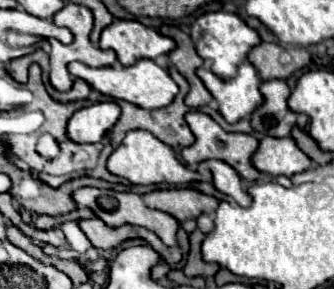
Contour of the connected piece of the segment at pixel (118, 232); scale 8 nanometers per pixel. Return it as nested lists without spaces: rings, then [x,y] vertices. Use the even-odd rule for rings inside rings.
[[[100,218],[80,220],[78,224],[80,224],[82,232],[88,236],[88,240],[92,242],[92,246],[100,248],[100,250],[112,250],[112,248],[120,246],[124,240],[130,240],[130,238],[144,238],[156,250],[160,250],[158,244],[162,244],[150,230],[138,228],[138,226],[130,226],[130,224],[112,228],[112,226],[106,226]]]

